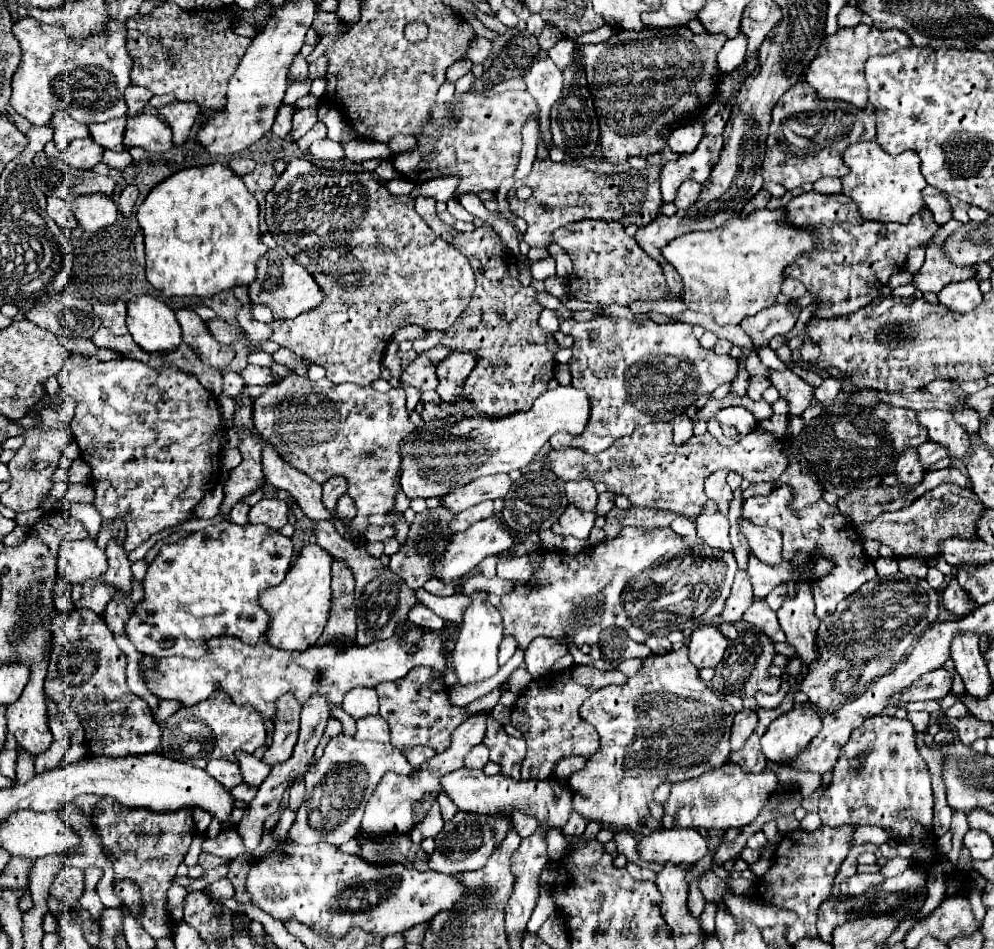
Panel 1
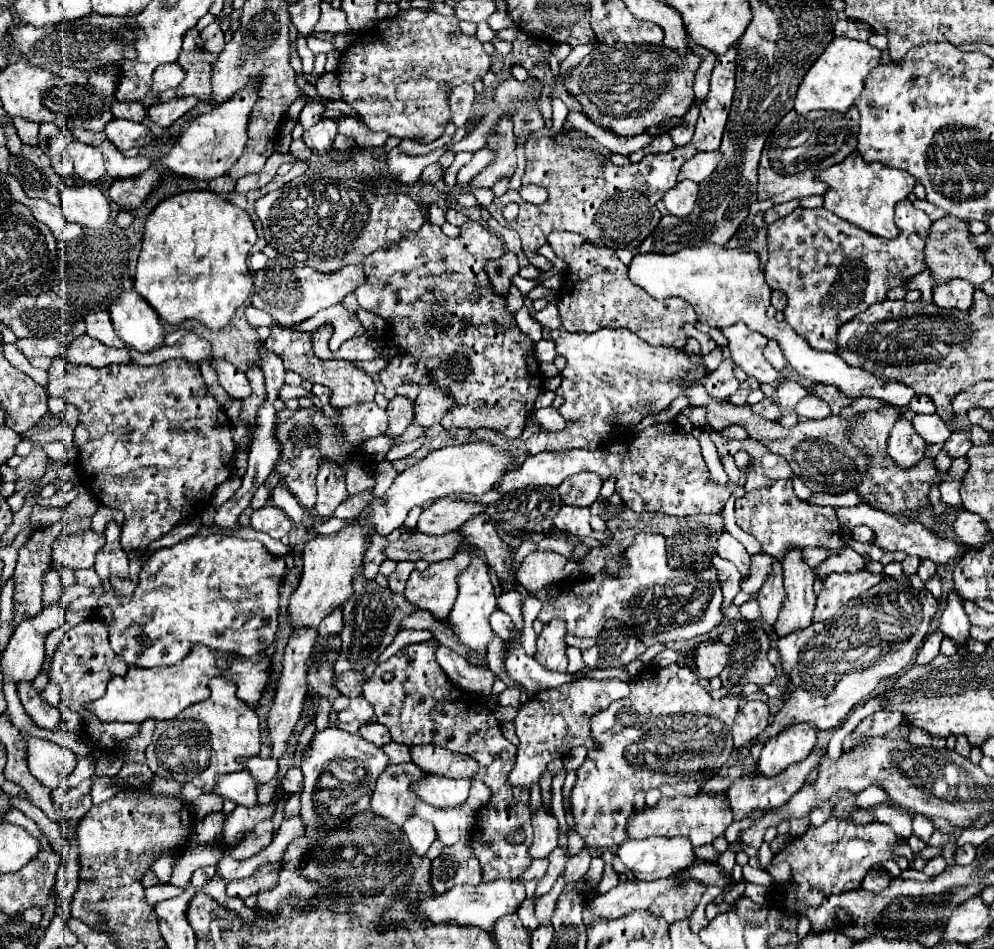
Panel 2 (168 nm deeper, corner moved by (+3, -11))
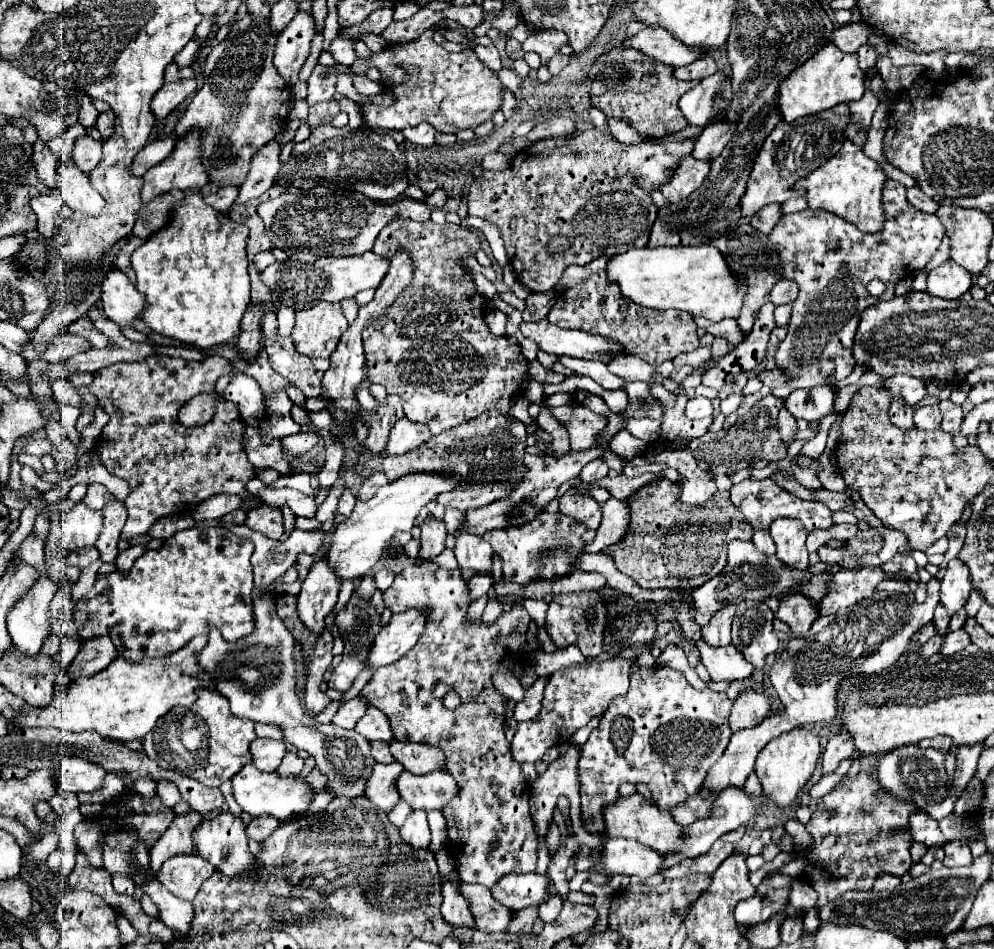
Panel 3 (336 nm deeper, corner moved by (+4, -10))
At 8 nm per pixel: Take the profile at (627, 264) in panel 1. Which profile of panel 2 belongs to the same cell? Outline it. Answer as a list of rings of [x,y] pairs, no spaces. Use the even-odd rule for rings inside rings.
[[[552,232],[552,234],[548,236],[548,244],[552,246],[552,250],[554,250],[554,254],[556,254],[558,258],[562,258],[564,262],[568,262],[566,286],[564,286],[564,290],[560,290],[560,292],[564,292],[564,294],[558,296],[560,324],[562,324],[562,328],[564,328],[566,332],[596,332],[598,328],[628,328],[628,330],[632,330],[634,334],[638,334],[642,340],[646,340],[648,344],[652,344],[652,346],[674,346],[674,348],[684,348],[684,346],[686,346],[688,334],[684,332],[684,324],[696,324],[696,322],[698,322],[698,320],[696,320],[696,312],[694,312],[694,308],[692,308],[688,302],[678,300],[678,298],[668,298],[668,300],[660,300],[660,302],[654,300],[654,298],[648,296],[642,288],[638,288],[638,286],[634,286],[634,284],[630,282],[630,278],[628,278],[628,268],[616,258],[616,252],[614,252],[614,250],[610,250],[610,248],[596,248],[596,246],[592,246],[590,242],[586,242],[580,234],[572,234],[572,232]]]

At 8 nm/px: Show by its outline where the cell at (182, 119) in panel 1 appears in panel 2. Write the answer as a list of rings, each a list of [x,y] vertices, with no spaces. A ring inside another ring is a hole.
[[[176,96],[172,100],[158,102],[152,108],[148,108],[148,118],[152,122],[160,124],[162,128],[168,128],[168,126],[172,126],[172,122],[176,122],[196,104],[198,104],[198,96]]]

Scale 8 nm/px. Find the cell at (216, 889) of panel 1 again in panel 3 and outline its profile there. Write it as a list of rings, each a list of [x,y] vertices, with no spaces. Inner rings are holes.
[[[223,811],[219,813],[215,819],[209,819],[209,821],[203,821],[195,833],[193,833],[193,853],[195,855],[201,855],[203,859],[211,861],[211,865],[221,871],[223,875],[227,877],[233,877],[233,875],[241,875],[241,873],[247,873],[247,875],[255,875],[263,869],[263,865],[255,859],[255,855],[249,851],[247,847],[247,839],[245,839],[245,823],[241,817],[235,817],[233,813],[229,811]]]

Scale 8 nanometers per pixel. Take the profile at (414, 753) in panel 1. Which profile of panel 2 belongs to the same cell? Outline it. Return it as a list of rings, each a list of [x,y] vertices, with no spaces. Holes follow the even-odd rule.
[[[390,742],[386,744],[384,748],[384,754],[390,756],[390,764],[402,764],[402,762],[410,762],[410,748],[404,746],[404,744],[396,744],[396,742]]]

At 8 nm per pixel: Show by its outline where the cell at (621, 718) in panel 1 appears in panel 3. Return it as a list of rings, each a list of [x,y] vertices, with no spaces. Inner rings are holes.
[[[649,667],[639,669],[631,675],[631,687],[627,695],[615,697],[609,709],[603,713],[599,725],[591,731],[587,743],[581,747],[579,757],[579,783],[581,783],[581,821],[585,831],[597,833],[605,839],[605,821],[603,811],[609,803],[615,803],[621,783],[645,783],[653,791],[653,799],[659,809],[669,811],[677,803],[695,795],[701,789],[707,771],[723,755],[731,729],[729,729],[729,711],[733,701],[725,693],[695,691],[681,671],[669,667]]]

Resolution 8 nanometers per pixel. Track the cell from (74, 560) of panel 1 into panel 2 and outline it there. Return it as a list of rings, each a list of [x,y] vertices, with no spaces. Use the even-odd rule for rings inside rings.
[[[92,530],[82,534],[60,532],[60,536],[54,542],[54,556],[62,566],[68,566],[72,570],[90,568],[94,566],[96,552],[102,548],[104,542],[106,538]]]

